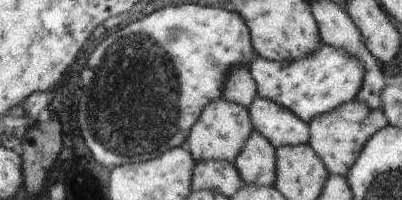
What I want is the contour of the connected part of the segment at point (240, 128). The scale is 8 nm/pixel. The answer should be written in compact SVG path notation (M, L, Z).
M219 99L219 102L207 104L199 116L199 120L191 127L185 147L195 161L200 160L226 160L233 165L237 154L241 152L243 144L251 136L252 126L248 108L243 108L234 102Z

